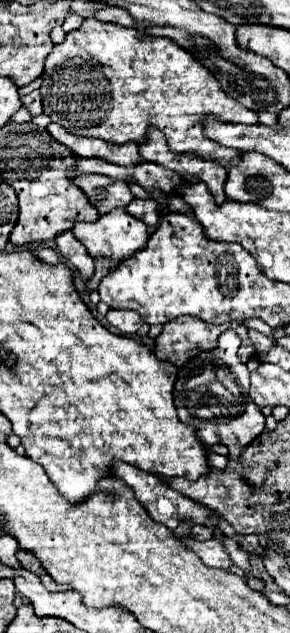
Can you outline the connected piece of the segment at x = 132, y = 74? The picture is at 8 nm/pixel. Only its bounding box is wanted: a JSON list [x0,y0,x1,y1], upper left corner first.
[40,19,258,169]

